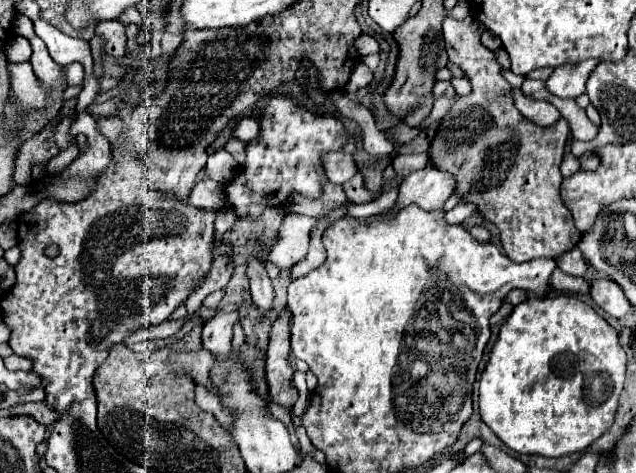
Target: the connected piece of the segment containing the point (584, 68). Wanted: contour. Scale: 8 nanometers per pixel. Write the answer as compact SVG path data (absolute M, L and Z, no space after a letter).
M587 59L587 63L575 63L575 67L557 67L547 79L547 89L557 97L575 99L585 93L585 83L595 67L595 59Z

